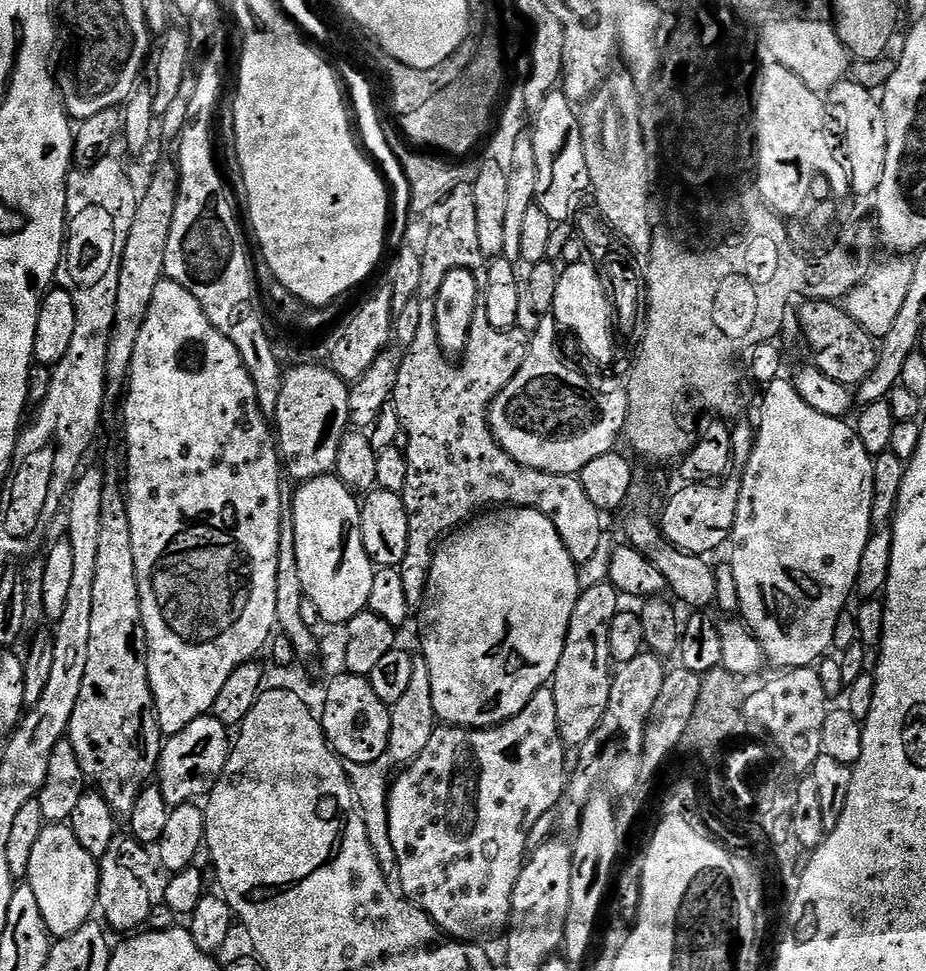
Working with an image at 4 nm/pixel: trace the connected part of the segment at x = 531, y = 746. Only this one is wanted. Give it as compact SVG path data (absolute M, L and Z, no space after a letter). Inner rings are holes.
M545 686L539 688L526 702L526 706L520 709L518 714L514 714L509 720L505 720L503 724L495 726L437 726L430 734L430 742L426 742L426 747L422 749L422 754L418 754L418 758L414 758L403 769L404 772L396 781L391 781L390 787L387 789L387 807L388 807L388 824L389 824L389 840L394 848L396 855L396 867L394 869L395 875L400 875L400 884L398 883L399 891L402 893L404 899L411 900L416 907L423 910L427 916L436 924L441 932L447 934L449 937L455 938L461 942L476 942L481 938L479 936L492 936L495 932L503 933L508 926L508 919L510 918L510 906L512 905L512 895L514 894L514 886L518 882L518 878L524 869L524 862L530 852L530 843L528 839L532 836L532 831L536 828L536 823L547 814L548 811L555 809L559 805L560 799L564 796L564 789L566 787L566 772L564 776L564 751L566 745L560 731L558 730L558 706L554 706L554 694L551 687Z

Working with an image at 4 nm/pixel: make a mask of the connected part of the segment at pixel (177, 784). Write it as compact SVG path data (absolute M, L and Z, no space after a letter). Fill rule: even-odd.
M199 716L178 734L167 737L160 750L158 785L169 806L190 804L207 797L218 782L228 761L230 751L229 729L215 716Z

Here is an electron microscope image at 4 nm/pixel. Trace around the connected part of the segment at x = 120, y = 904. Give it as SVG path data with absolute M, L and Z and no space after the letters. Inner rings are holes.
M118 834L112 840L109 849L102 857L99 857L98 863L99 894L97 905L100 914L103 914L109 924L107 927L124 932L120 934L128 934L143 927L148 921L149 912L154 903L147 874L152 866L155 867L155 855L134 837Z

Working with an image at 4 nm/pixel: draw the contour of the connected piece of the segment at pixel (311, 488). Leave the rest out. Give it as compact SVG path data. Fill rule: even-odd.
M334 474L303 481L292 497L298 575L302 578L304 599L314 602L314 610L318 610L325 625L347 625L354 614L368 607L376 568L362 542L361 507L361 501Z

